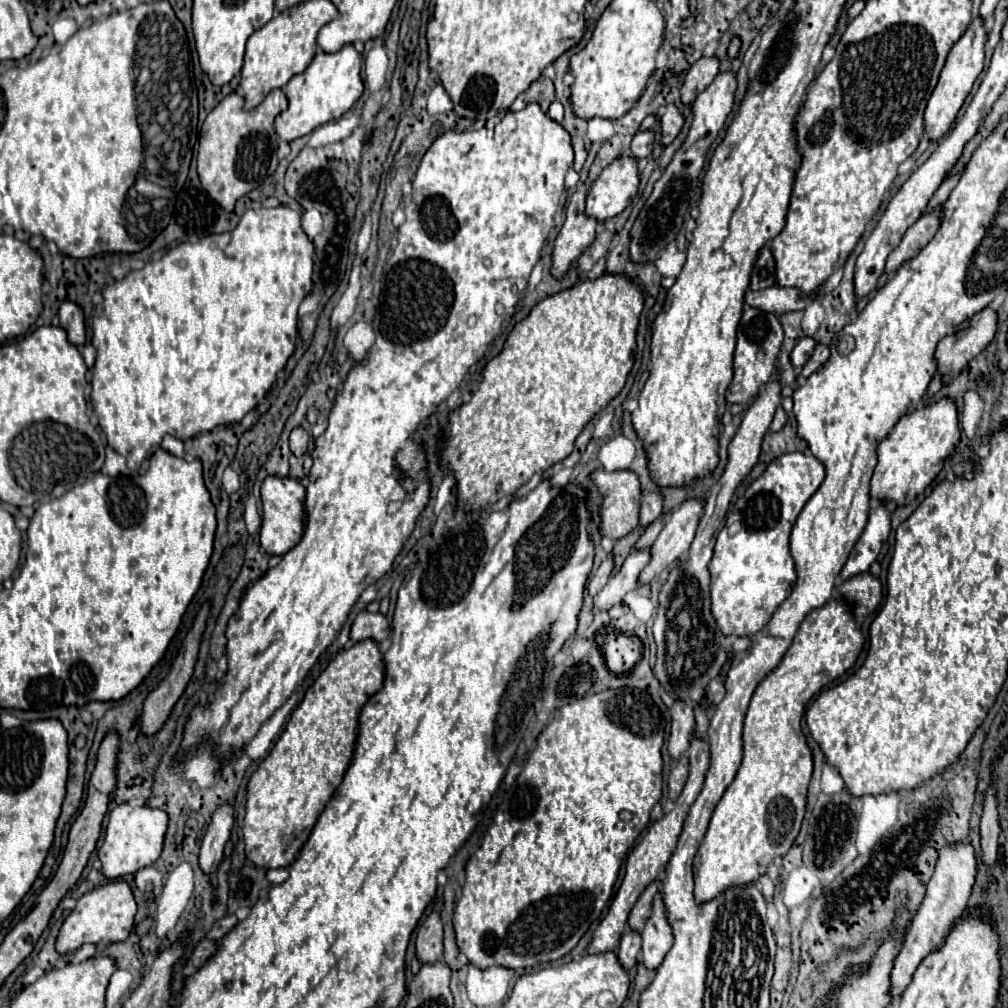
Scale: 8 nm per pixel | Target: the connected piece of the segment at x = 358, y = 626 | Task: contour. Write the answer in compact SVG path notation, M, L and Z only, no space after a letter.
M363 611L355 617L353 625L351 625L351 641L357 643L361 639L373 639L377 643L381 643L383 639L387 639L391 633L387 619L381 613L369 613Z

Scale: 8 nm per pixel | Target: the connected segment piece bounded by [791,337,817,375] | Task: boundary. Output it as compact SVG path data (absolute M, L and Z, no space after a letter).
M803 337L797 345L795 345L795 349L791 351L791 365L795 367L795 373L799 375L799 371L801 371L801 367L807 363L807 359L809 359L809 355L813 353L813 347L815 347L817 343L811 339L811 337Z

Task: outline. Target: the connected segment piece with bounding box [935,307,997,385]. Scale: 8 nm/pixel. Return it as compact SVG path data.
M991 307L979 311L971 325L965 331L945 337L935 351L937 361L937 375L941 377L943 385L949 383L951 373L959 373L967 367L971 359L975 359L993 339L997 329L997 315Z

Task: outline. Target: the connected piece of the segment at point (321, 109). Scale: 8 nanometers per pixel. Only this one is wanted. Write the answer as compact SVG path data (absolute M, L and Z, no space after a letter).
M351 43L343 45L343 49L339 49L337 53L317 51L309 67L303 73L293 75L293 79L283 87L283 93L289 99L289 107L275 119L275 129L279 137L285 141L293 141L311 133L321 123L337 119L345 111L349 111L363 93L361 63L363 57L355 51Z

